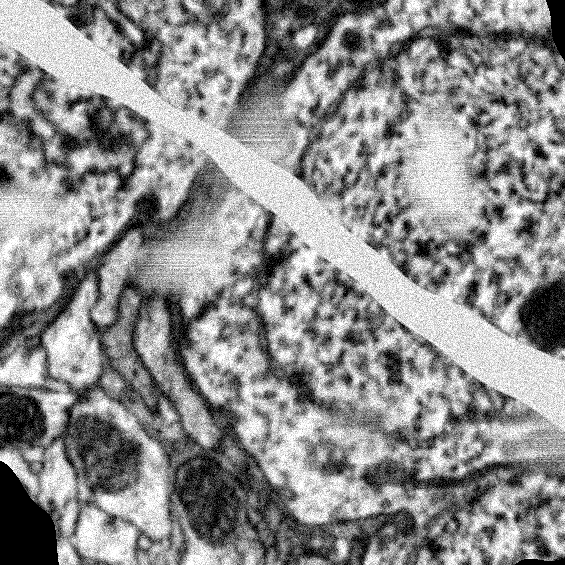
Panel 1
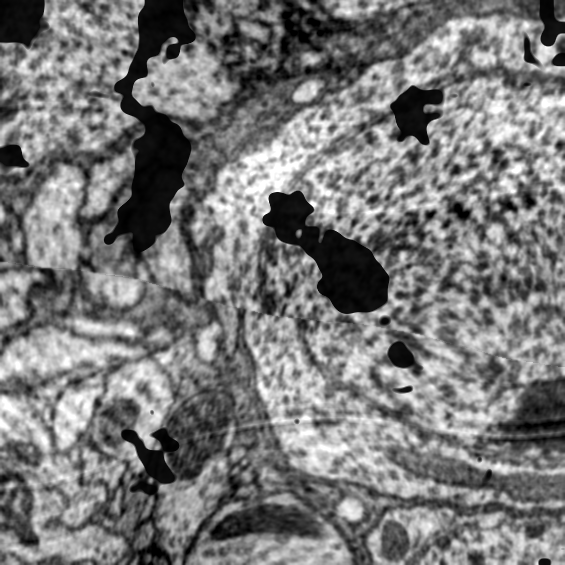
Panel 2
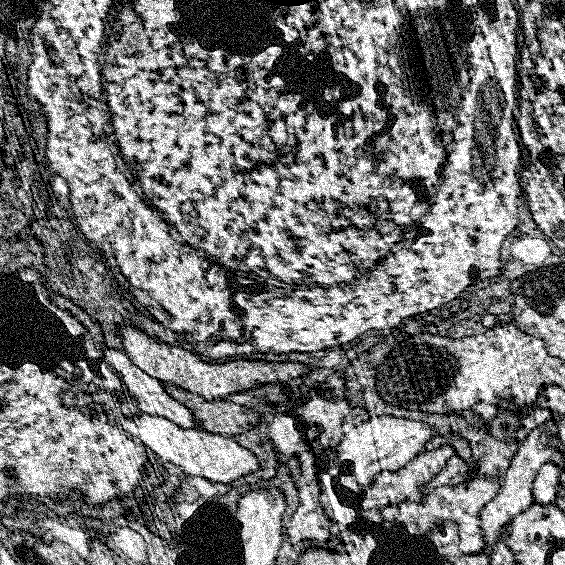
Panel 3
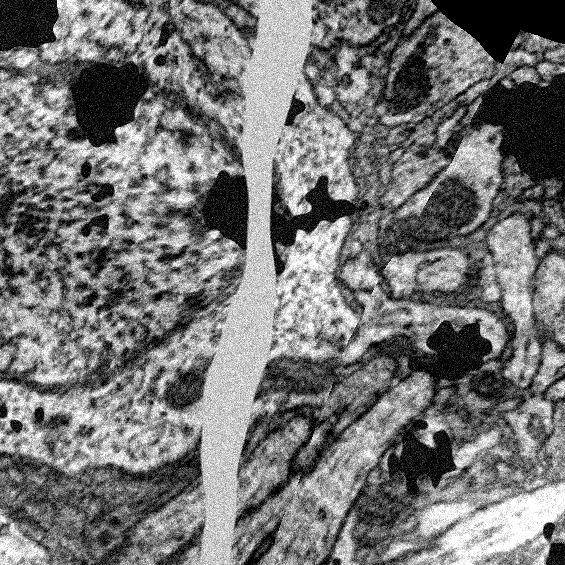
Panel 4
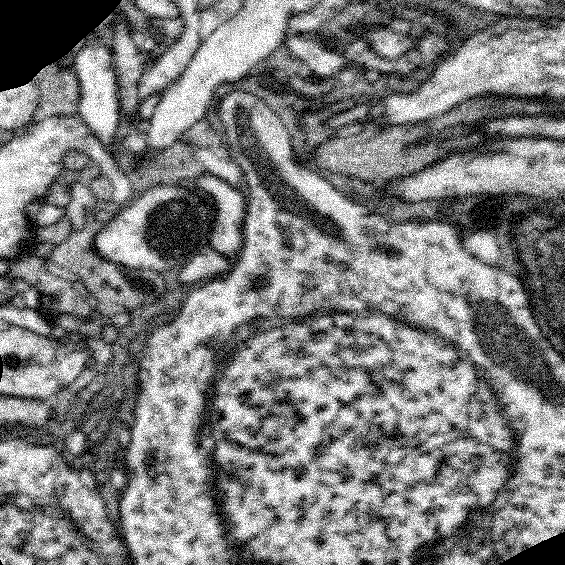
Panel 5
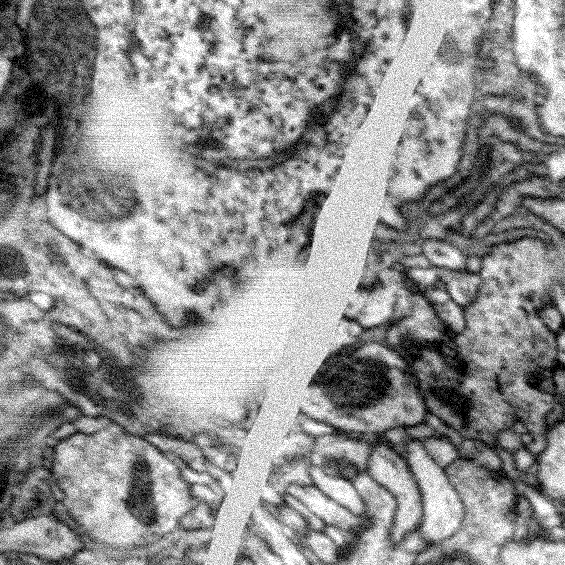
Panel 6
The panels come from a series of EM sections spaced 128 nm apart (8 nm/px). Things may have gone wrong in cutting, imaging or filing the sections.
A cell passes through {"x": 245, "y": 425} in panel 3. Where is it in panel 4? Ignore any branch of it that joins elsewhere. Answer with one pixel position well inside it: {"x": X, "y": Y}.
{"x": 353, "y": 395}

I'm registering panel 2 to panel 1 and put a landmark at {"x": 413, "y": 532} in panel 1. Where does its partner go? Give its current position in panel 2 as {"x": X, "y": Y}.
{"x": 404, "y": 542}

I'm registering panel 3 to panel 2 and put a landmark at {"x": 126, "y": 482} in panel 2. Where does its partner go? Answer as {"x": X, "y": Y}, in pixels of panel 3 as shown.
{"x": 455, "y": 459}

